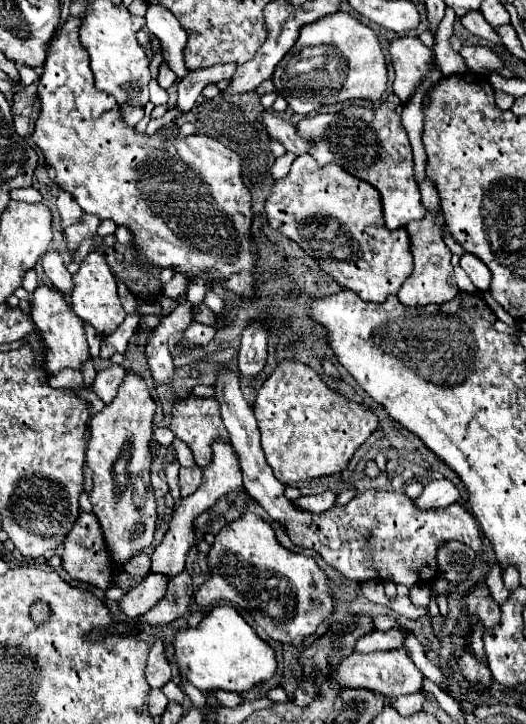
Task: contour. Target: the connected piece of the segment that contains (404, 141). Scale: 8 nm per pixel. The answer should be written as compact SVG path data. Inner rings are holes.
M390 93L382 103L374 103L370 107L346 105L336 113L314 113L296 123L296 131L310 143L308 153L316 159L318 167L336 163L346 169L346 173L368 181L380 191L388 229L406 227L408 221L422 219L426 213L418 183L414 179L412 147L400 115L402 105L398 97Z

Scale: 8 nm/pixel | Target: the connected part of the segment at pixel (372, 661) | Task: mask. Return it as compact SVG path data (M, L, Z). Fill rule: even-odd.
M404 647L392 651L376 651L376 653L352 653L334 669L332 677L346 687L368 689L392 699L414 693L414 685L422 685L424 681L422 671L412 663L410 653Z

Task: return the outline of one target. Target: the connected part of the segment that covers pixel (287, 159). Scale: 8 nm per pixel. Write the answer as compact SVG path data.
M284 153L280 159L276 159L276 163L272 165L272 171L270 171L270 173L272 173L276 179L286 177L286 173L290 171L290 165L292 165L294 159L296 159L294 153Z

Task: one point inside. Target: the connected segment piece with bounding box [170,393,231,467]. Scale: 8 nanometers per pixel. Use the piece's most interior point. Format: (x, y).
(197, 421)

